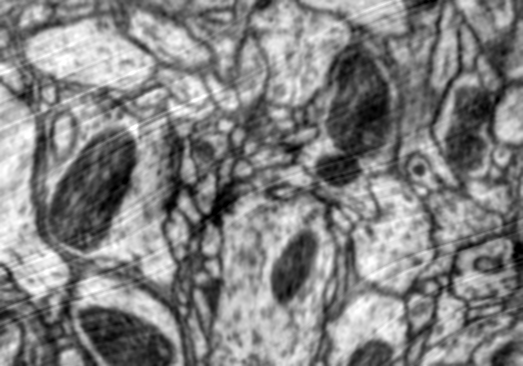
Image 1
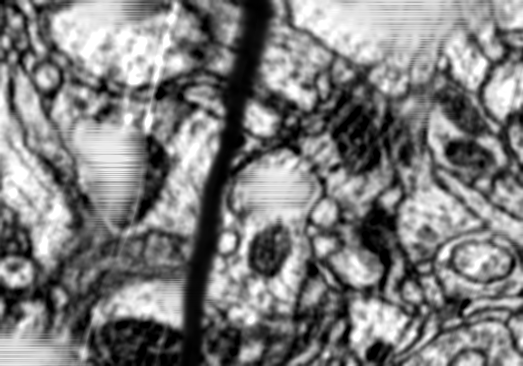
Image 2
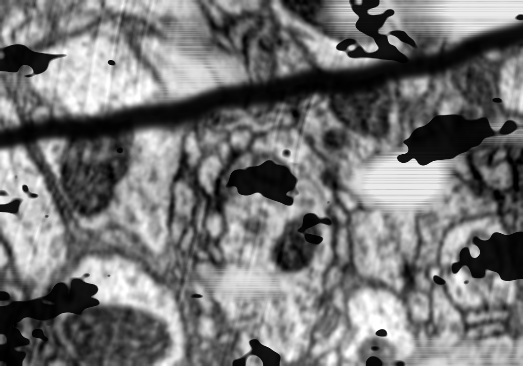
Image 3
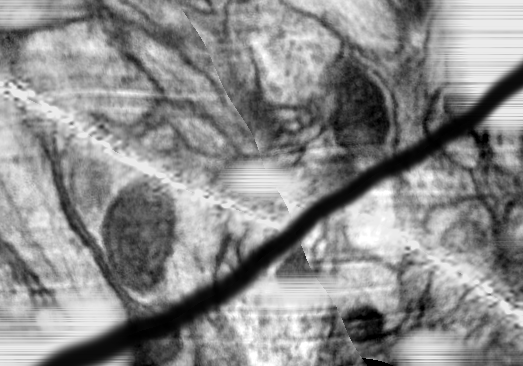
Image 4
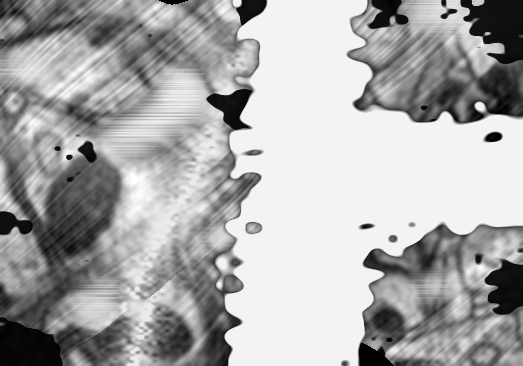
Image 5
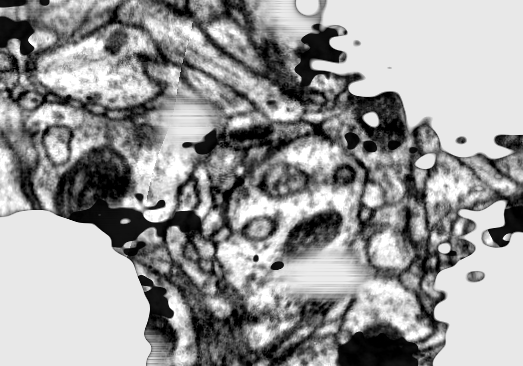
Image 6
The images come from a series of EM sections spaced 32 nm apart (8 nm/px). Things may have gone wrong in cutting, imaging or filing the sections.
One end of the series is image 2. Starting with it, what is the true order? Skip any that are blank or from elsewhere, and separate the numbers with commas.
2, 6, 5, 3, 4, 1

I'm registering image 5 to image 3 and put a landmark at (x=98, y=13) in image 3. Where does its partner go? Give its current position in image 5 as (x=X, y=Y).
(x=77, y=14)

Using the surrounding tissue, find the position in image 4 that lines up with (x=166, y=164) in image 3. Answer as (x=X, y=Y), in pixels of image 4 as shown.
(x=209, y=245)

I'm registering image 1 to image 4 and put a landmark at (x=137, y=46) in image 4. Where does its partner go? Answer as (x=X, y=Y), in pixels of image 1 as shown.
(x=146, y=31)

